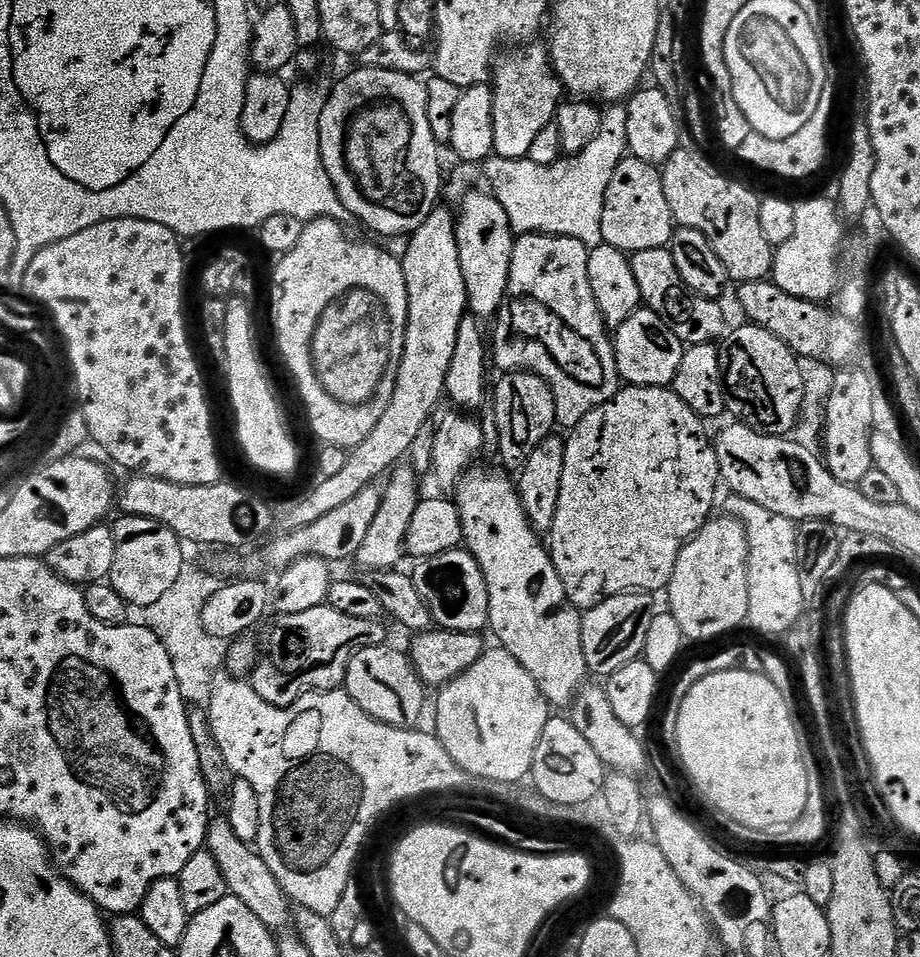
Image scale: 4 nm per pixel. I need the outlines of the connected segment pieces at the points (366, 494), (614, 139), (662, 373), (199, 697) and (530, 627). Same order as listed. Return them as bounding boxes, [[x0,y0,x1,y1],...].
[[224,486,381,578],[483,102,629,246],[614,306,686,388],[146,570,226,706],[454,466,590,710]]

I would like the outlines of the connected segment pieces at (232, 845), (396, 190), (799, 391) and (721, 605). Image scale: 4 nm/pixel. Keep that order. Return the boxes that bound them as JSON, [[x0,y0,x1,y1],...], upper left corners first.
[[206,818,294,934],[320,67,442,237],[720,323,804,437],[666,514,748,641]]

